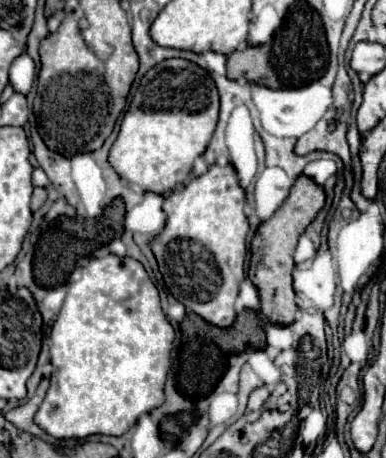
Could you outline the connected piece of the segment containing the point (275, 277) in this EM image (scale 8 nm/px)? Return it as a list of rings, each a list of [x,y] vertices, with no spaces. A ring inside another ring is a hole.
[[[299,177],[295,185],[291,187],[291,195],[287,201],[275,211],[275,215],[267,221],[263,221],[257,229],[257,235],[251,245],[251,261],[249,261],[249,279],[259,291],[261,299],[261,315],[269,317],[277,325],[289,325],[295,321],[297,305],[295,305],[295,291],[293,291],[293,253],[299,235],[309,227],[313,217],[321,211],[325,205],[325,193],[319,185],[315,185],[307,177]]]

